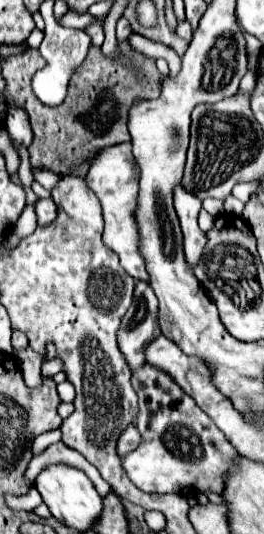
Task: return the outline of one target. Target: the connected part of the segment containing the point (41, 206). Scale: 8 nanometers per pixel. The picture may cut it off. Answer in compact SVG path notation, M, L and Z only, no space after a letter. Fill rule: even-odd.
M39 199L35 203L35 211L37 211L37 221L39 225L47 225L57 217L57 207L51 199Z

